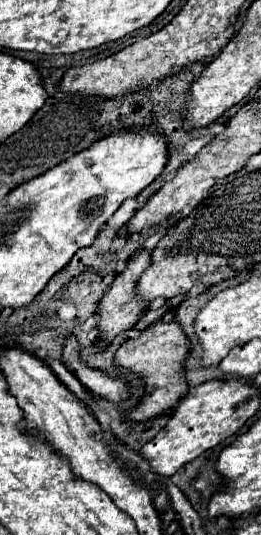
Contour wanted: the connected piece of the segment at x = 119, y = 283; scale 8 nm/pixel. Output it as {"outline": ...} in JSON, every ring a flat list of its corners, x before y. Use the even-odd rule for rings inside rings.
{"outline":[[146,251,132,255,130,261,126,263,126,269,124,269,120,275,116,275,116,279,112,281,112,285,108,287,108,291,106,291,104,297,100,299,100,303,98,303,98,307,96,307,96,315,100,317,100,319,98,319,98,325,96,325,98,331,100,331,100,335,98,335,96,343,98,343,100,347,112,343,112,339,116,339,122,331,132,329,132,327,136,325,136,321,142,317,142,311,144,311,146,305,140,303,140,301,136,301,136,297,134,297,134,287,136,287,138,277,142,275,142,271,148,267,148,261,150,261,150,253,146,253]]}

